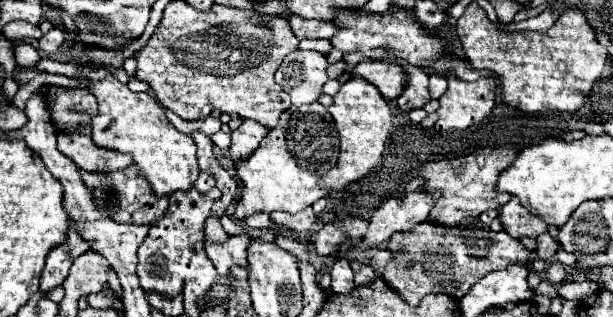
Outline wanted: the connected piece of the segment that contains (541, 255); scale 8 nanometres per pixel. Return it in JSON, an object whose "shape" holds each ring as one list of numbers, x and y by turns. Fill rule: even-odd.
{"shape":[[542,233,538,239,536,239,536,257,538,259,544,259,544,261,550,261,554,259,556,251,558,251,558,243,554,237,550,237,550,233]]}

